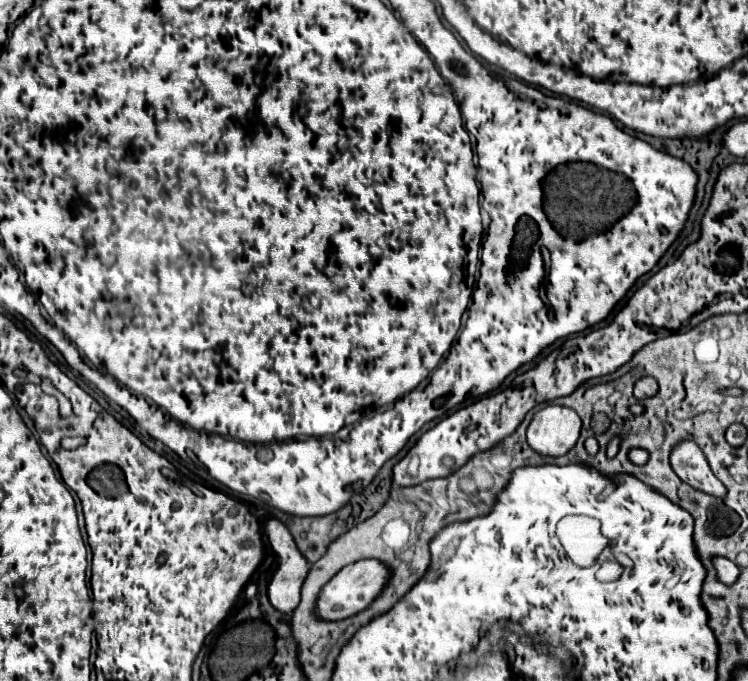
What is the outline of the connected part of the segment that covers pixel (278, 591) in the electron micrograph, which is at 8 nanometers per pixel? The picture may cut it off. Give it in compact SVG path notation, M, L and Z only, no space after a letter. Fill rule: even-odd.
M270 518L264 526L272 550L278 554L280 564L268 586L268 598L282 614L292 614L300 604L300 590L308 576L310 562L300 552L290 530L276 518Z

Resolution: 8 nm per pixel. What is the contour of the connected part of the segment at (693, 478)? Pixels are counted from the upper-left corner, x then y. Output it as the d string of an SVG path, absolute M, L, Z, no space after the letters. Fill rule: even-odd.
M680 442L672 450L670 464L672 464L672 470L692 488L716 497L726 495L724 484L712 474L702 450L694 442Z

